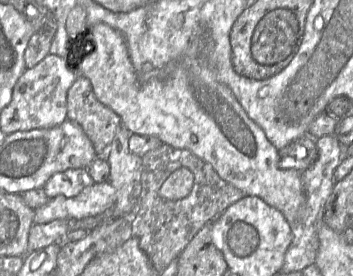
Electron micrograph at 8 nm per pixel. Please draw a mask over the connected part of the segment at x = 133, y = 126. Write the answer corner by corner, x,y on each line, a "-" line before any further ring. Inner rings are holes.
97,23
89,26
84,36
87,39
80,47
80,51
84,51
76,59
79,62
77,73
90,81
96,98
120,117
124,128
131,134
154,136
163,144
192,152
209,163
223,180
242,190
246,196
261,198
280,211
289,224
295,221
299,209
305,203
302,171
282,169
279,166
279,150
248,117
231,90
208,67
194,59
181,58
165,68
164,77
153,77
140,82
121,33
104,23

